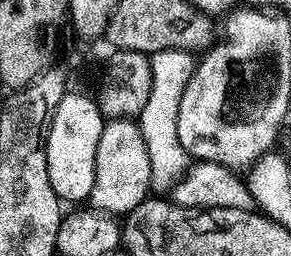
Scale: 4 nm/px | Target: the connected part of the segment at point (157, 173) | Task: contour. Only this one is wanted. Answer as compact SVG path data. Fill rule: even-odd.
M157 52L150 57L152 68L152 89L144 109L138 114L137 123L145 150L149 150L149 170L152 189L174 189L189 169L189 157L181 138L177 138L177 114L181 110L181 96L189 78L195 72L196 57L190 52Z

